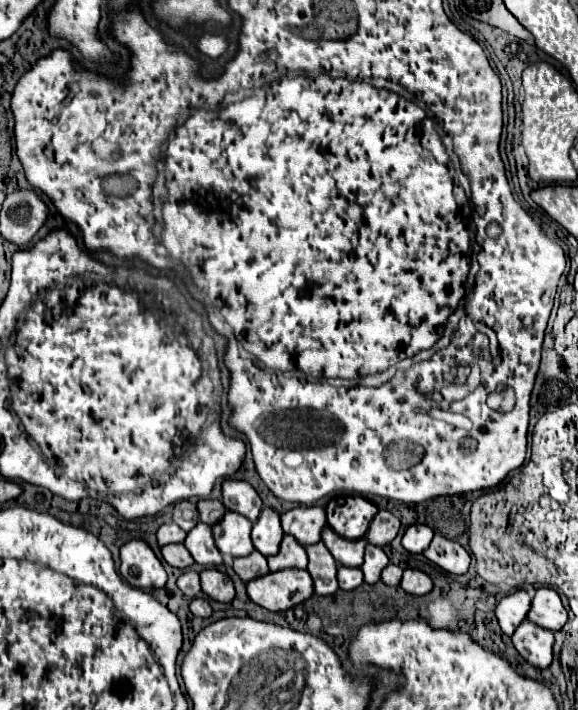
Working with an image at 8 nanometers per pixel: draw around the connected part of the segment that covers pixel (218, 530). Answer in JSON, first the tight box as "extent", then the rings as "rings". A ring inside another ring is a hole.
{"extent":[212,512,254,558],"rings":[[[226,512],[222,520],[216,522],[216,526],[212,526],[212,534],[218,550],[228,558],[248,556],[254,550],[250,528],[252,528],[252,522],[248,518],[236,512]]]}

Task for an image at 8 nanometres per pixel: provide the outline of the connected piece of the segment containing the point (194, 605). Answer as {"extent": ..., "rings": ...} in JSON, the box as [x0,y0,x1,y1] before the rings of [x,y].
{"extent":[190,596,212,618],"rings":[[[196,596],[196,598],[190,602],[190,612],[192,612],[194,616],[208,618],[208,616],[212,614],[212,606],[210,606],[210,602],[208,602],[206,598],[200,598],[200,596]]]}

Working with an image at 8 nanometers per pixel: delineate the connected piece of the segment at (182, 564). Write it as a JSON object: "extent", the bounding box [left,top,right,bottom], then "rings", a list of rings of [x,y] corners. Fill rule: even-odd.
{"extent":[162,544,194,570],"rings":[[[168,544],[168,546],[162,546],[162,556],[164,560],[174,566],[174,568],[180,568],[180,570],[186,570],[194,564],[192,556],[188,554],[188,550],[182,546],[182,544]]]}

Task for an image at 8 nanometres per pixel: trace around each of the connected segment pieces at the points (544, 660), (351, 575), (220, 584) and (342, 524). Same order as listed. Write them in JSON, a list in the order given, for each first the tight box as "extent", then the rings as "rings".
[{"extent":[512,620,554,668],"rings":[[[524,620],[524,624],[520,624],[520,628],[512,634],[512,642],[528,664],[536,668],[548,668],[552,664],[554,634],[534,622]]]},{"extent":[338,566,362,590],"rings":[[[338,566],[338,582],[340,582],[342,590],[354,590],[362,584],[362,570]]]},{"extent":[200,568,234,602],"rings":[[[206,568],[200,572],[200,580],[202,580],[202,592],[208,598],[218,602],[230,602],[234,598],[234,584],[230,576],[226,576],[224,572],[216,568]]]},{"extent":[328,496,378,540],"rings":[[[338,496],[328,502],[328,526],[346,540],[364,538],[378,508],[362,496]]]}]

